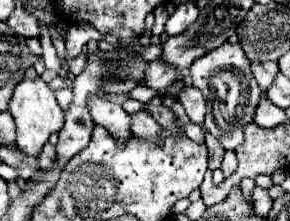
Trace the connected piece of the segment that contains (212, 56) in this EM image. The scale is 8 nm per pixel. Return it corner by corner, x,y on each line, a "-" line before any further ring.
223,43
221,47
205,53
191,65
191,79
197,89
205,95
207,101
207,115
205,115
205,129
221,141
225,149
235,149
243,141
243,125
253,121
255,105
259,103
261,89
251,73
249,61
241,49
241,45

